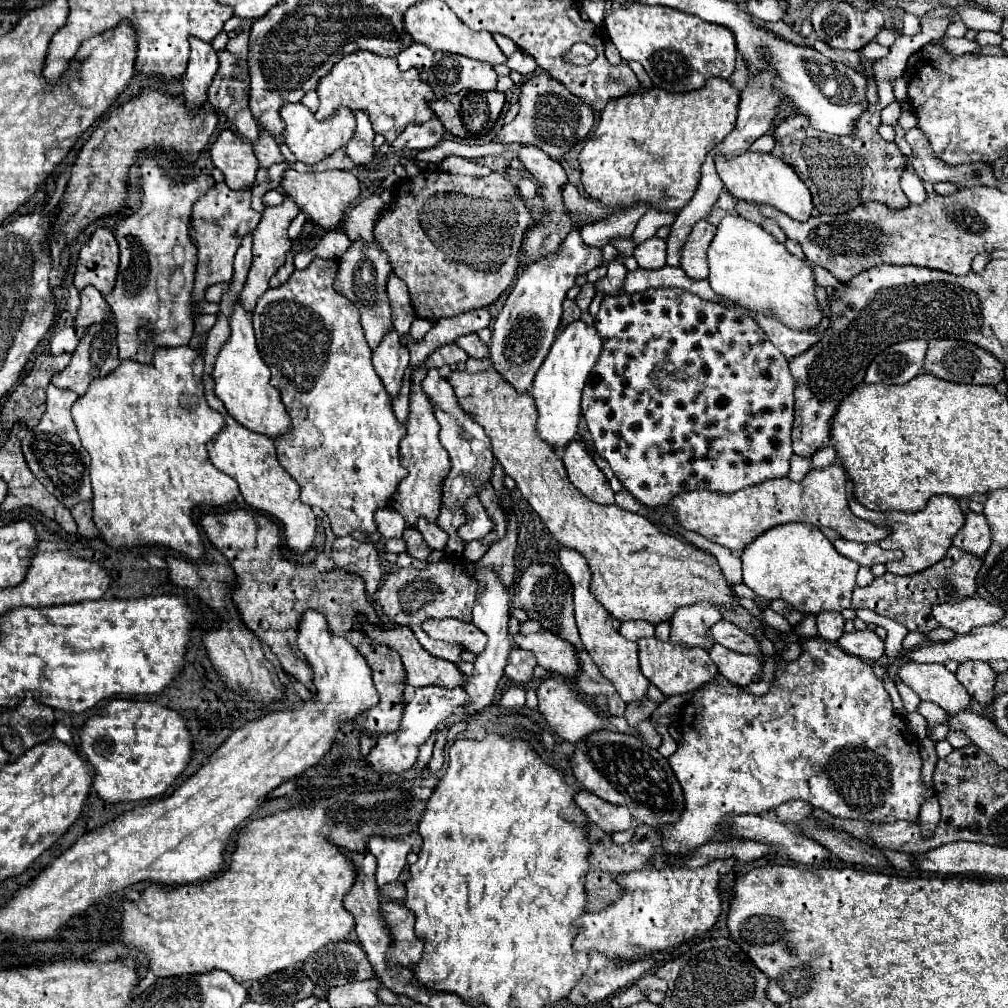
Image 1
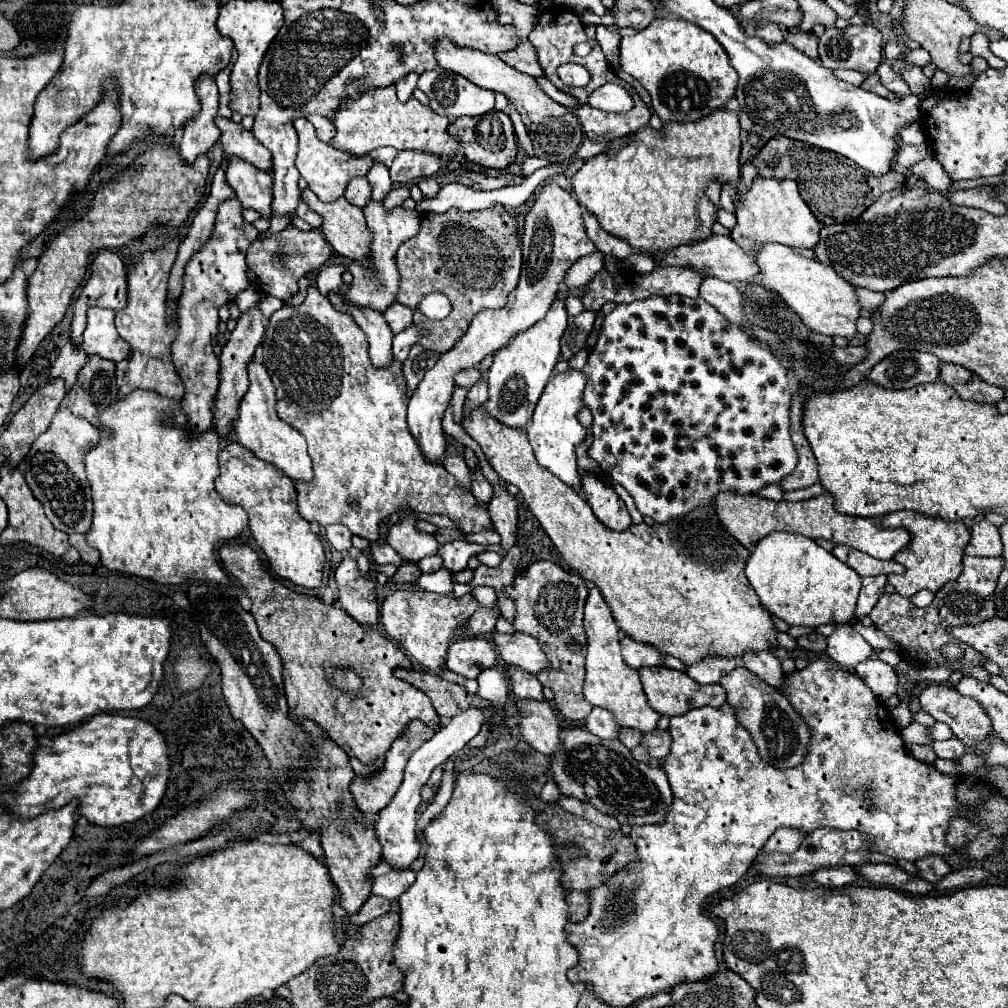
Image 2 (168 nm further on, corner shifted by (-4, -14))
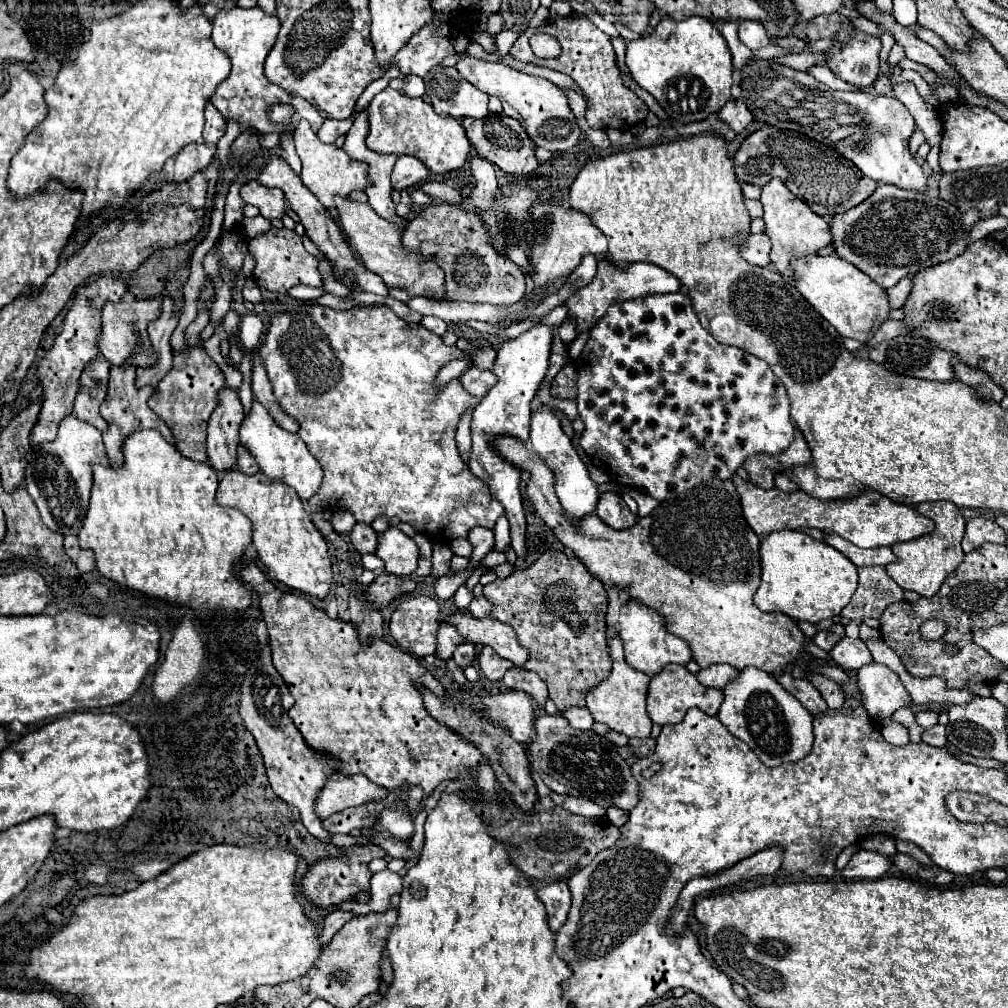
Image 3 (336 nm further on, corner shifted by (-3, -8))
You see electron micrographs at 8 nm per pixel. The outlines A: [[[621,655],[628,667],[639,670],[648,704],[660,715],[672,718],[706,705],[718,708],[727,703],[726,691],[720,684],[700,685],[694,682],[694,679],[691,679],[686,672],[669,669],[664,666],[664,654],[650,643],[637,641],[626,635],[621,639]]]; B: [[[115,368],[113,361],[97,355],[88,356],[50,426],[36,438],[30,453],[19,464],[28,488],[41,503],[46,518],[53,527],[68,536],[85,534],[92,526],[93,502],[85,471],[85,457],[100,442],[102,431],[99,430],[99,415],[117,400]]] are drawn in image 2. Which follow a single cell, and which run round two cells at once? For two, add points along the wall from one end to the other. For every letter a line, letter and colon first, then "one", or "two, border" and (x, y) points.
A: two, border (665, 666), (641, 666), (638, 669)
B: two, border (63, 404), (74, 414), (85, 418), (98, 428)

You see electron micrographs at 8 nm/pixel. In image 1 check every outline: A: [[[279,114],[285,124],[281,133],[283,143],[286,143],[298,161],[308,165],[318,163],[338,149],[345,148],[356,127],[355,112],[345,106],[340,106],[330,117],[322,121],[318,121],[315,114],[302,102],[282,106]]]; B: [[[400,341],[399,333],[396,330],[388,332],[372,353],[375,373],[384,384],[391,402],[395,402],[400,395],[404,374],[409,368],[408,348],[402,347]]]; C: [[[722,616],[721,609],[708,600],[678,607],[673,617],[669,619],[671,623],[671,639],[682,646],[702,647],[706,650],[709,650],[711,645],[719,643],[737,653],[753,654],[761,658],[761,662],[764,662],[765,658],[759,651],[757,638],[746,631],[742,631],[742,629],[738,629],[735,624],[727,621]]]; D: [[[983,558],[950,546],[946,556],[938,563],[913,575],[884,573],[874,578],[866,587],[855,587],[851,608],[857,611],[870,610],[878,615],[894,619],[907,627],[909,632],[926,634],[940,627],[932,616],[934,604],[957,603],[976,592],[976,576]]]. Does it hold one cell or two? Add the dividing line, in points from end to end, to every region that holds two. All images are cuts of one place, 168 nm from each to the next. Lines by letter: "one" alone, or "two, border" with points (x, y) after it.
A: one
B: one
C: two, border (723, 618), (715, 622), (705, 632), (713, 643)
D: one

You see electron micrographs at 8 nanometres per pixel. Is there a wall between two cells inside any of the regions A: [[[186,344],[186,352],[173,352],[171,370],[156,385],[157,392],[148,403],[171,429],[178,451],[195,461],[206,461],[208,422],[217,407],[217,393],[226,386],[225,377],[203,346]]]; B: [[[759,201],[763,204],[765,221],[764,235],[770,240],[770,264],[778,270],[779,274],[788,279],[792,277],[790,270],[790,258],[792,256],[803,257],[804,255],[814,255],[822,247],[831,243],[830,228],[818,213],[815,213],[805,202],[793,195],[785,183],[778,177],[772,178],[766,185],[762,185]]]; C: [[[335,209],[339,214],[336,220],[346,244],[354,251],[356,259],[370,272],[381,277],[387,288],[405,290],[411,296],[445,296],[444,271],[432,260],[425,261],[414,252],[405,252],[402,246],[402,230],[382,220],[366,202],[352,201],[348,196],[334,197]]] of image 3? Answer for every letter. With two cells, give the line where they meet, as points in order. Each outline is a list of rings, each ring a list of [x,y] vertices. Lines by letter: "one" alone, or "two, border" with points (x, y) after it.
A: one
B: one
C: one

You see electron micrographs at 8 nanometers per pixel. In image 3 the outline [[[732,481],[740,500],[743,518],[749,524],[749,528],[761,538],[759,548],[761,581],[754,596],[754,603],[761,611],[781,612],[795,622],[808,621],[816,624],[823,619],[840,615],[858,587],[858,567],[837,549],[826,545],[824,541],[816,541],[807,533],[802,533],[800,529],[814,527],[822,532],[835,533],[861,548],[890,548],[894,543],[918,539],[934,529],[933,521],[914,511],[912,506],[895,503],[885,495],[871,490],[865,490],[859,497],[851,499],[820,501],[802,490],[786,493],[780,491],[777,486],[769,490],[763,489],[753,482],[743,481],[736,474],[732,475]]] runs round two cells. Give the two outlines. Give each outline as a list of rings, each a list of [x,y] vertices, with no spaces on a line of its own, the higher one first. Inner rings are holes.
[[[736,474],[732,475],[732,481],[740,500],[743,518],[760,538],[775,531],[814,527],[822,532],[835,533],[861,548],[890,548],[894,543],[918,539],[934,529],[933,521],[914,511],[912,506],[895,503],[885,495],[871,490],[865,490],[859,497],[851,499],[820,501],[802,490],[786,493],[777,486],[769,490],[763,489],[753,482],[743,481]]]
[[[800,530],[775,531],[761,538],[761,581],[754,603],[761,611],[781,612],[795,622],[817,623],[840,615],[858,587],[858,567],[843,553]]]

